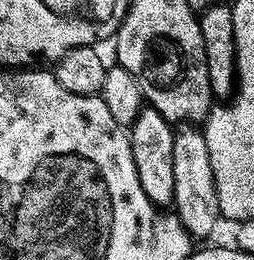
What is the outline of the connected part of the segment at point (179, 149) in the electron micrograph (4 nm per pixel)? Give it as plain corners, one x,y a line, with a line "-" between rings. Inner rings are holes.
195,125
180,126
173,137
173,197
174,214
179,216
192,240
203,241
199,239
213,234
215,226
221,223
207,136

